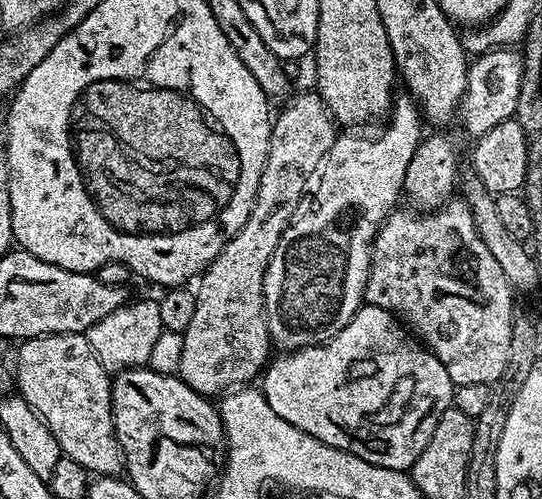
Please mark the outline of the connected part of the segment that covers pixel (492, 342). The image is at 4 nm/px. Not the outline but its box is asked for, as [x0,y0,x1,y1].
[365,197,516,387]

